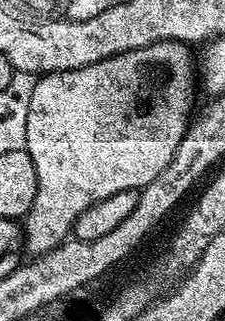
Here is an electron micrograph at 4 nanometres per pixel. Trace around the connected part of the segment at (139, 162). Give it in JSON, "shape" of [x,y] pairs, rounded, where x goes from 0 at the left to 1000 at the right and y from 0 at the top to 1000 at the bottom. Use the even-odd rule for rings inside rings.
{"shape":[[[729,121],[716,134],[671,134],[631,153],[578,153],[560,165],[524,165],[507,178],[471,178],[418,202],[382,202],[364,215],[307,221],[231,221],[218,234],[164,243],[151,283],[138,293],[133,346],[120,355],[116,464],[151,502],[151,539],[169,539],[169,601],[151,614],[151,639],[133,639],[133,664],[98,685],[98,757],[129,782],[129,798],[173,801],[236,782],[262,757],[289,754],[324,729],[347,676],[400,639],[453,626],[471,614],[507,614],[507,601],[600,595],[649,579],[773,489],[791,452],[809,439],[822,408],[844,393],[853,358],[853,318],[871,308],[880,283],[880,196],[853,184],[858,150],[827,134],[791,134],[778,121]]]}

